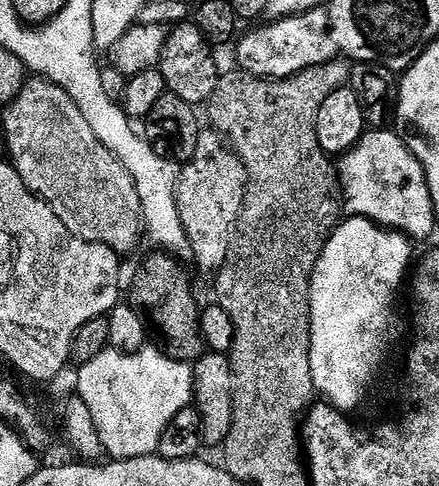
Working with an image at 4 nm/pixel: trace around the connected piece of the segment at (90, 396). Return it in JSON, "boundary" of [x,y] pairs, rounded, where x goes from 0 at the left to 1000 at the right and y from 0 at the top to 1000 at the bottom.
{"boundary":[[[337,710],[305,730],[285,730],[276,722],[246,718],[230,735],[187,749],[178,757],[180,796],[175,809],[203,833],[221,891],[235,909],[237,930],[255,947],[319,942],[326,936],[351,936],[364,924],[362,909],[380,887],[380,877],[424,842],[437,835],[444,809],[444,767],[433,745],[408,745],[383,735],[358,712]]]}

